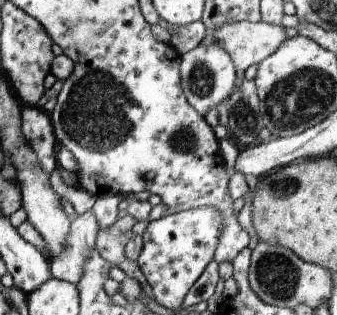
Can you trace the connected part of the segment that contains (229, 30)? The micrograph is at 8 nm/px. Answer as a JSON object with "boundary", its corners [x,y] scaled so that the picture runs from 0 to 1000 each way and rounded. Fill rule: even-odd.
{"boundary":[[[780,63],[766,70],[715,67],[709,73],[662,73],[656,86],[620,98],[623,111],[635,121],[635,140],[644,149],[656,149],[662,162],[680,168],[691,206],[697,206],[697,238],[703,244],[697,257],[697,276],[682,302],[706,279],[724,248],[727,219],[751,200],[772,200],[789,181],[798,181],[813,162],[822,162],[837,137],[852,133],[852,98],[846,86],[828,86],[828,79],[804,79],[786,73]]]}

